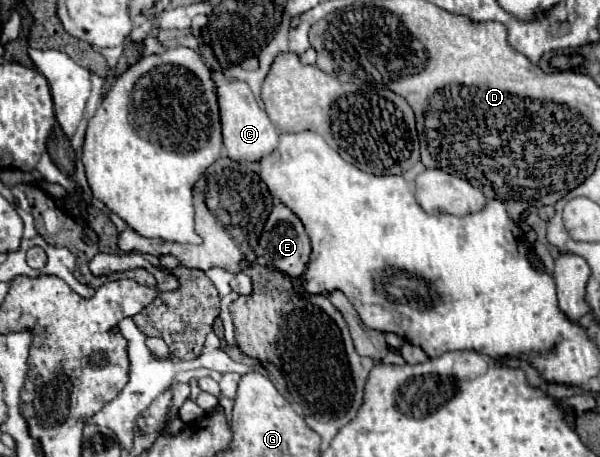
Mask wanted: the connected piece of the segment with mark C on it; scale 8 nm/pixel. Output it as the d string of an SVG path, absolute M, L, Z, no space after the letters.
M214 73L214 83L216 83L216 91L218 91L222 135L224 135L224 145L226 145L228 157L232 161L258 163L260 159L264 159L268 153L272 153L276 149L280 131L276 129L276 125L272 125L266 111L260 109L250 87L244 81L230 81L222 73Z

